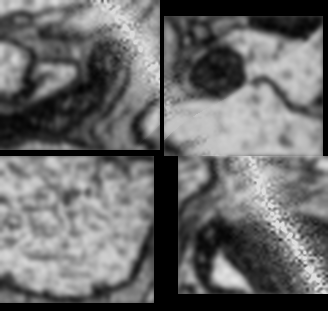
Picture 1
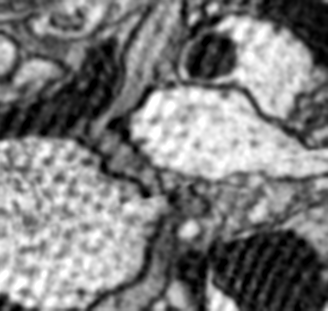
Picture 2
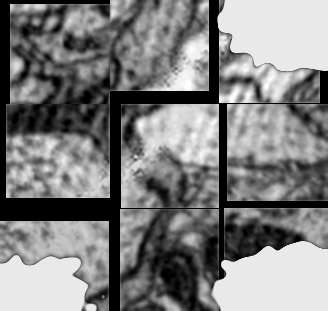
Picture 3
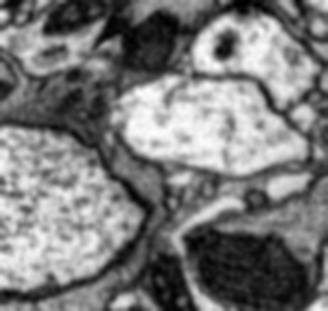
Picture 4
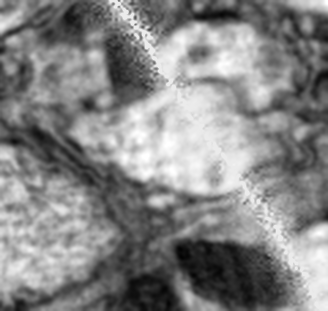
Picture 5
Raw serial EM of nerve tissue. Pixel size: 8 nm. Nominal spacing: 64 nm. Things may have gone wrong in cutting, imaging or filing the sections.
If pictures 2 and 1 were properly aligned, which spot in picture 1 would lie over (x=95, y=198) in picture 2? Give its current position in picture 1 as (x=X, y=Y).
(x=110, y=195)

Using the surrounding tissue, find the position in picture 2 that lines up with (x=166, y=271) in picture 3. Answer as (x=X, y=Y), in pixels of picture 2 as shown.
(x=173, y=276)

